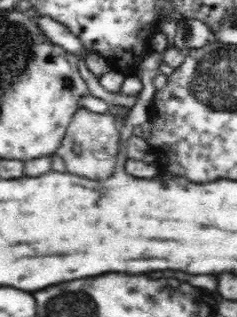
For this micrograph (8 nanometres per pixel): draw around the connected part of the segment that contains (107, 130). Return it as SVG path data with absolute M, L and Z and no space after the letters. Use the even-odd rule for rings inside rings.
M80 108L67 125L65 136L55 154L63 158L67 172L89 179L103 179L111 176L115 170L119 140L115 116Z

